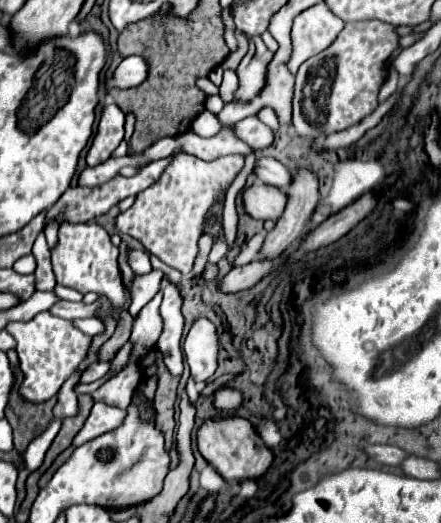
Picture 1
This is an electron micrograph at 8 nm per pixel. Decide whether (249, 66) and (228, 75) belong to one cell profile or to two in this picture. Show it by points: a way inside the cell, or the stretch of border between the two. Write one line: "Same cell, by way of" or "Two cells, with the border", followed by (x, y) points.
Two cells, with the border (229, 104), (232, 98), (232, 93), (235, 92), (235, 90), (238, 88), (238, 78), (235, 71)

